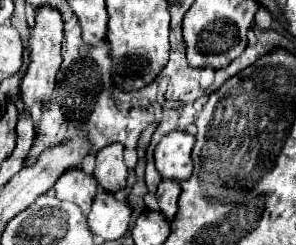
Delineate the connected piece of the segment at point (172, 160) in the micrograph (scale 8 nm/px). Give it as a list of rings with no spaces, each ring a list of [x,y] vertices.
[[[170,131],[160,139],[154,149],[154,163],[162,177],[166,179],[188,179],[192,175],[192,147],[194,137],[184,131]]]

